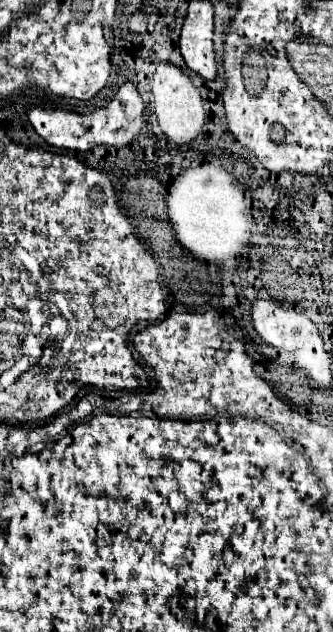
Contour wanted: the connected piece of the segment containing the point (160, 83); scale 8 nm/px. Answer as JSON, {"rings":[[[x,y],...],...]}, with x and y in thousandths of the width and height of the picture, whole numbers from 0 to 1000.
{"rings":[[[474,101],[468,114],[462,114],[462,123],[456,123],[456,149],[462,149],[462,177],[468,177],[468,187],[480,193],[480,203],[492,206],[492,212],[505,215],[511,225],[529,225],[529,228],[565,228],[577,225],[613,193],[619,193],[619,180],[613,180],[613,165],[607,165],[607,155],[601,155],[601,146],[595,139],[577,133],[577,127],[523,101]]]}

